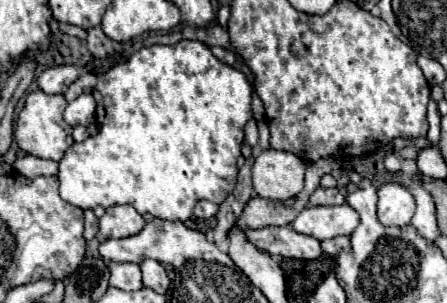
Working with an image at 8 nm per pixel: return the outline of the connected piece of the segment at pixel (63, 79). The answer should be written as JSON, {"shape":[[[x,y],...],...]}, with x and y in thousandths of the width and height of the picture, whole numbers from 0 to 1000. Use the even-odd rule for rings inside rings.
{"shape":[[[116,218],[103,224],[89,257],[85,257],[85,284],[103,304],[103,310],[143,310],[152,297],[152,284],[179,251],[170,218]]]}

